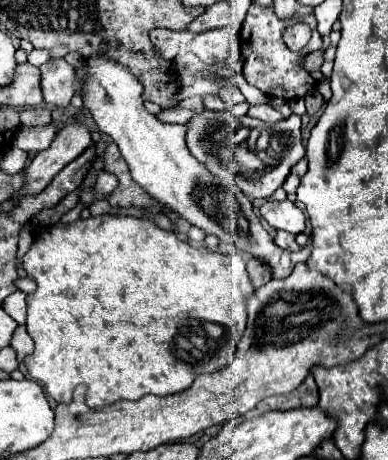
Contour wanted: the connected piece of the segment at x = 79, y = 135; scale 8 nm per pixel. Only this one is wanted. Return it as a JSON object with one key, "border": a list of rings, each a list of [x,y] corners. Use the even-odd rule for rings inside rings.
{"border":[[[67,123],[63,125],[55,139],[51,141],[51,147],[39,155],[35,155],[33,163],[25,169],[27,183],[19,191],[19,195],[27,193],[39,193],[47,187],[47,183],[75,157],[79,157],[87,147],[91,145],[91,135],[85,125],[79,123]]]}

